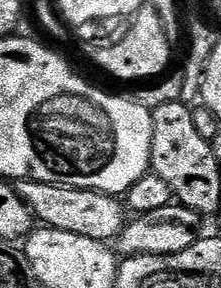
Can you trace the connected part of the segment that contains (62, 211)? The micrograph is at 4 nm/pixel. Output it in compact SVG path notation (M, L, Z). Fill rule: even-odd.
M33 179L20 180L16 188L21 200L32 211L34 220L55 231L75 233L79 237L91 237L95 241L108 244L118 238L127 224L127 208L124 202L101 191L64 187L54 183L36 183Z

